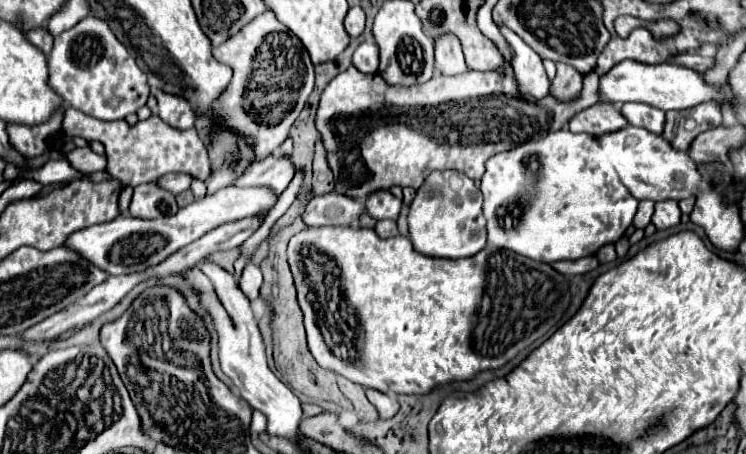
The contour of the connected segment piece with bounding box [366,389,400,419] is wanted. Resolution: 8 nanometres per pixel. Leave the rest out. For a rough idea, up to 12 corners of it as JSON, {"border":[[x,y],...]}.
{"border":[[366,389],[368,401],[382,419],[394,417],[400,409],[396,397]]}

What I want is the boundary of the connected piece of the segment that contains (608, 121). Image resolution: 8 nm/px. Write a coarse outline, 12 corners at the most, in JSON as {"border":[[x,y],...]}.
{"border":[[596,103],[576,113],[568,129],[600,137],[626,127],[618,105]]}

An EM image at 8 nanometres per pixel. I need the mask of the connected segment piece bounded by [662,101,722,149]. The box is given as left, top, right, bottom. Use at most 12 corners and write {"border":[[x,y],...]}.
{"border":[[706,101],[666,113],[662,137],[688,149],[698,133],[722,125],[720,105]]}

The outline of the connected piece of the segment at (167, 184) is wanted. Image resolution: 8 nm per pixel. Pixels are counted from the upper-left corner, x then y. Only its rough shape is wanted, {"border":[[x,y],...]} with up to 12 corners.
{"border":[[166,173],[156,185],[178,195],[190,187],[186,173]]}

